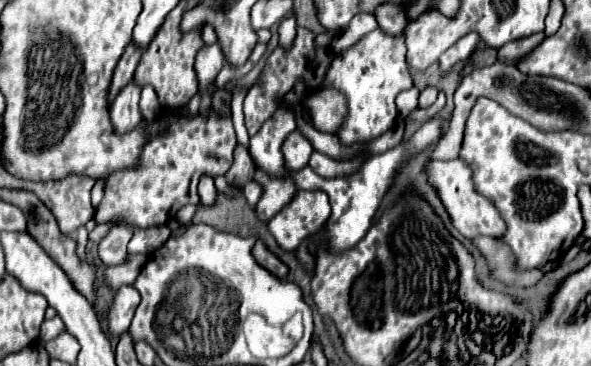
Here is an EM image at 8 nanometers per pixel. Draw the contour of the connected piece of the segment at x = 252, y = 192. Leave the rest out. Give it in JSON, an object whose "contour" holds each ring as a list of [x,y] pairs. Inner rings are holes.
{"contour":[[[250,181],[250,183],[244,185],[244,197],[246,197],[246,201],[248,201],[252,207],[254,207],[254,203],[258,203],[260,195],[262,195],[262,187],[258,187],[258,183]]]}

